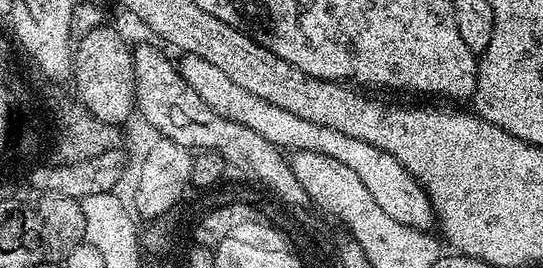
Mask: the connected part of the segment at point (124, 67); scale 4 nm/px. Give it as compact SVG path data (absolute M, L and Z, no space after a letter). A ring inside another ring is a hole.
M96 26L84 35L79 35L72 51L72 77L71 85L76 85L75 97L98 120L106 124L120 126L124 124L136 110L136 73L132 63L133 47L112 26Z

